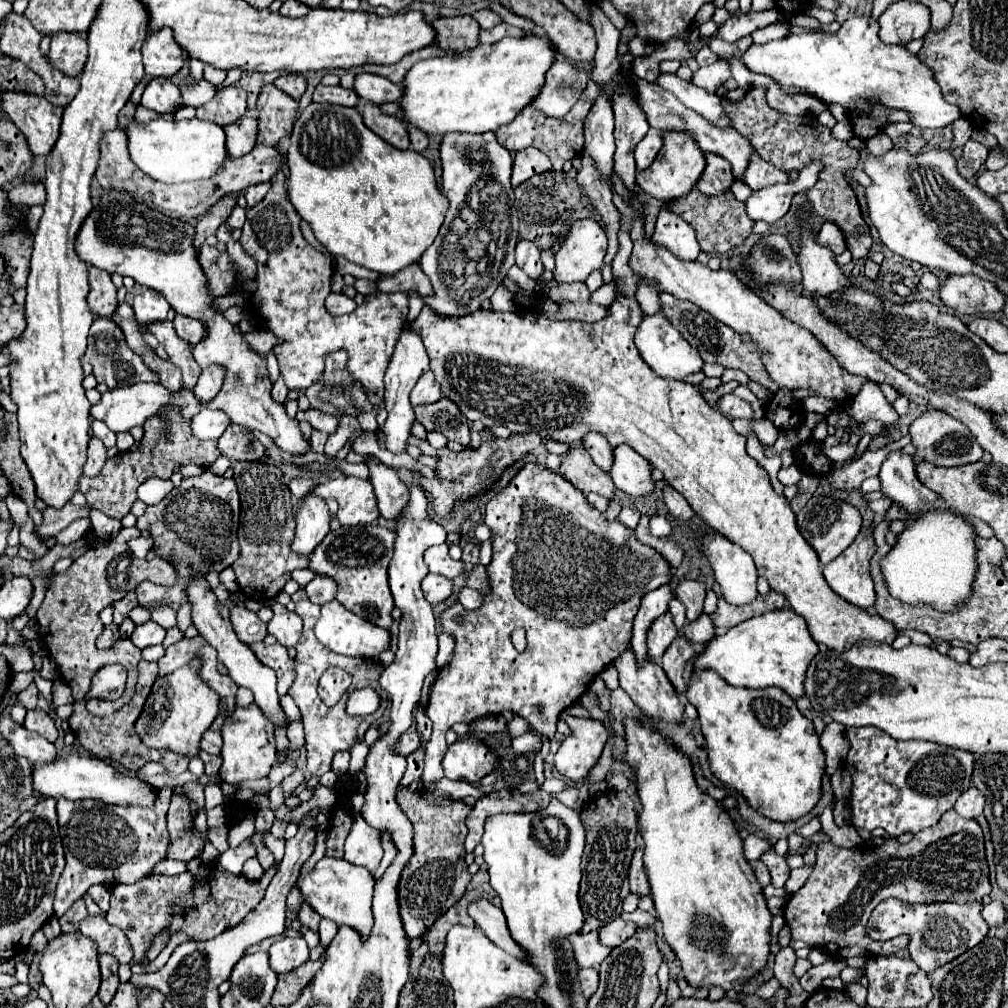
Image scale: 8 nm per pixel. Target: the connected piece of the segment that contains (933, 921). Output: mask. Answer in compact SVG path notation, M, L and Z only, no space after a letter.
M885 899L881 901L867 923L867 935L875 941L889 941L897 935L909 935L909 955L911 959L925 971L933 971L941 967L943 963L955 959L963 951L969 951L971 947L979 945L987 931L989 925L981 917L981 907L983 901L975 903L903 903L899 899Z

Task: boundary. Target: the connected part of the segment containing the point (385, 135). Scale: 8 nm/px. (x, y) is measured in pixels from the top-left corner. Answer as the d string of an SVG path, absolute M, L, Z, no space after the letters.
M367 103L361 111L363 123L377 133L381 139L391 143L397 149L409 149L409 133L405 123L395 115L385 115L377 105Z

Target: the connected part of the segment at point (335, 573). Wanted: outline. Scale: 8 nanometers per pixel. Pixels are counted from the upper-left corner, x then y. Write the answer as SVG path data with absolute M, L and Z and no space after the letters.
M363 525L363 527L339 527L337 531L329 531L323 539L323 543L319 543L319 547L315 547L315 551L309 555L309 569L317 575L325 575L329 579L333 579L337 583L337 595L335 599L347 607L349 611L353 611L355 615L389 629L393 619L391 619L391 611L393 611L393 597L387 585L387 567L393 555L393 541L395 541L395 531L381 527L381 525Z

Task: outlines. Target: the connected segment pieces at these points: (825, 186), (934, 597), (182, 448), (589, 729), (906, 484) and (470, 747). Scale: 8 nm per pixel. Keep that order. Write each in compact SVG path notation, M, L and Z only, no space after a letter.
M761 87L747 91L747 95L741 101L727 101L723 97L723 109L727 111L727 115L731 115L731 121L735 123L735 129L745 135L751 145L757 149L757 153L773 163L777 169L789 173L789 171L801 171L807 163L819 159L825 163L825 169L819 175L819 181L813 189L807 191L807 199L813 205L815 215L821 215L825 221L835 223L847 239L847 247L853 253L853 259L863 259L867 257L869 249L871 249L871 235L869 235L869 227L861 217L859 205L857 205L857 197L847 181L847 171L853 169L859 161L859 151L851 149L847 143L837 141L831 137L831 129L827 127L811 127L803 121L803 117L795 117L795 115L785 115L779 113L775 109L769 109L767 99L765 99L765 91Z
M927 511L923 517L907 523L907 529L899 535L899 541L893 545L887 557L883 557L881 567L891 595L901 599L903 603L927 603L939 611L955 611L969 595L971 583L975 579L975 529L959 519L951 511Z
M165 409L159 415L153 415L143 423L143 439L139 441L139 449L127 451L127 453L117 453L113 459L107 459L103 471L97 477L83 477L79 491L85 495L87 503L101 513L113 517L113 519L123 519L131 505L135 503L135 491L145 481L147 477L159 477L159 479L169 479L173 469L177 465L187 465L193 463L197 465L199 461L205 467L215 459L215 447L217 441L199 441L195 439L191 431L191 423L181 417L179 411L175 409Z
M563 711L559 720L565 721L573 735L567 737L555 753L555 769L571 783L583 783L589 771L597 765L607 743L607 729L597 719L579 719Z
M891 451L879 471L881 491L909 511L919 511L925 501L937 499L933 491L923 487L915 475L915 463L911 455L903 451Z
M463 737L449 745L443 759L443 769L447 779L463 779L477 785L485 775L497 769L499 763L499 755L487 743L473 737Z

